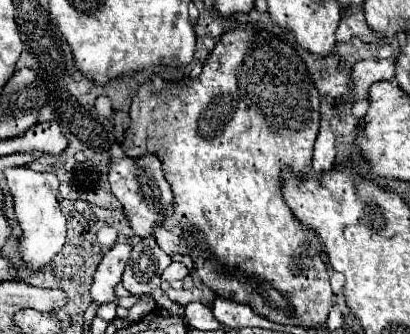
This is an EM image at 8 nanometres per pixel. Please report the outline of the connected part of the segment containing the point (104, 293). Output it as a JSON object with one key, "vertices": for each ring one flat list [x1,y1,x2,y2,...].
{"vertices":[[115,244,111,250,105,252,103,260,99,262,99,266,93,274,93,284,89,290,95,304,115,302,115,304,129,309,139,301,139,296,119,298,115,294,115,286,121,282,121,274,123,274,125,262,129,258,129,252,131,252,129,244]]}

